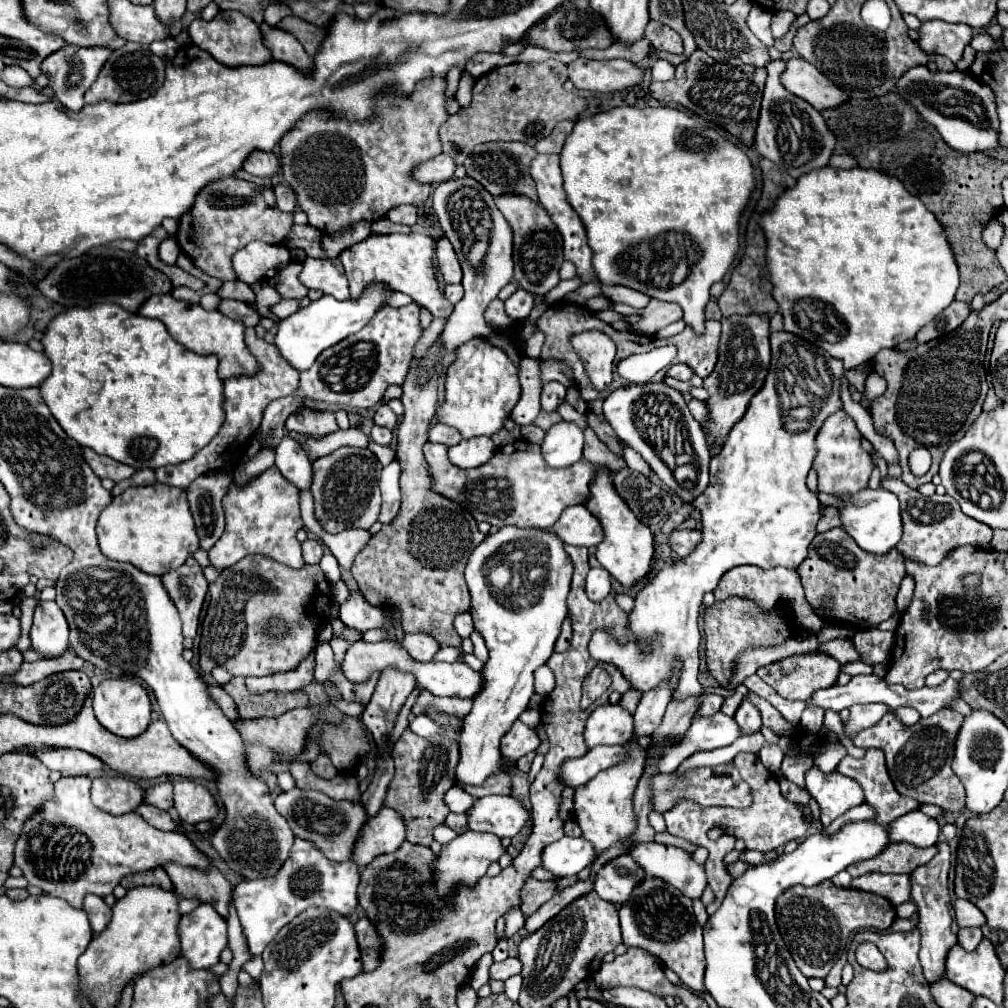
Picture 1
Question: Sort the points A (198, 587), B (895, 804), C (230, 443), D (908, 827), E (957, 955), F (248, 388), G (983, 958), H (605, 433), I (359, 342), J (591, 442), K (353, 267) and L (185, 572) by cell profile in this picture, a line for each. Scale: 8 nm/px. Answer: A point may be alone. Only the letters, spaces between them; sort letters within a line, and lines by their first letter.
A L
B
C F
D
E G
H
I
J
K

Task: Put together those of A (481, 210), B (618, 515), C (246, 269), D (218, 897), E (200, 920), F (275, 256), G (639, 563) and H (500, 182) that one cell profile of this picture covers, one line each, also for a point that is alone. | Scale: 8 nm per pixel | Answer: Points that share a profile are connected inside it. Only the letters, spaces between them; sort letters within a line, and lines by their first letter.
A
B G
C F
D
E
H

